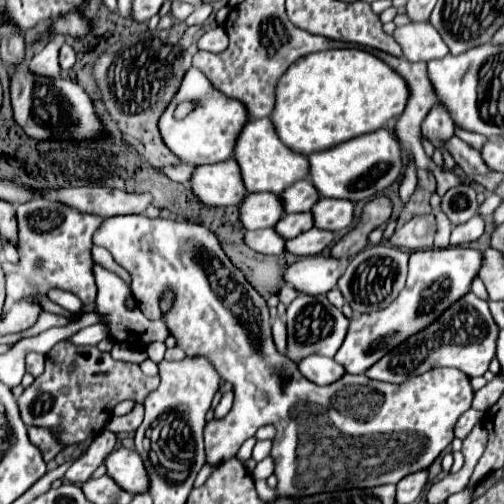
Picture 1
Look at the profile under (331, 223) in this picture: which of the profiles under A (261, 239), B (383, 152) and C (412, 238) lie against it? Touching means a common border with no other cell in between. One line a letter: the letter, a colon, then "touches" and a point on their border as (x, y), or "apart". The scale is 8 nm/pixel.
A: apart
B: touches (337, 198)
C: apart

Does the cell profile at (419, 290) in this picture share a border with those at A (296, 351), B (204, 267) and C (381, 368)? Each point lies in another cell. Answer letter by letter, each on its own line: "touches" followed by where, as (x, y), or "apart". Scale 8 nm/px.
A: touches (344, 338)
B: touches (355, 373)
C: touches (415, 332)

